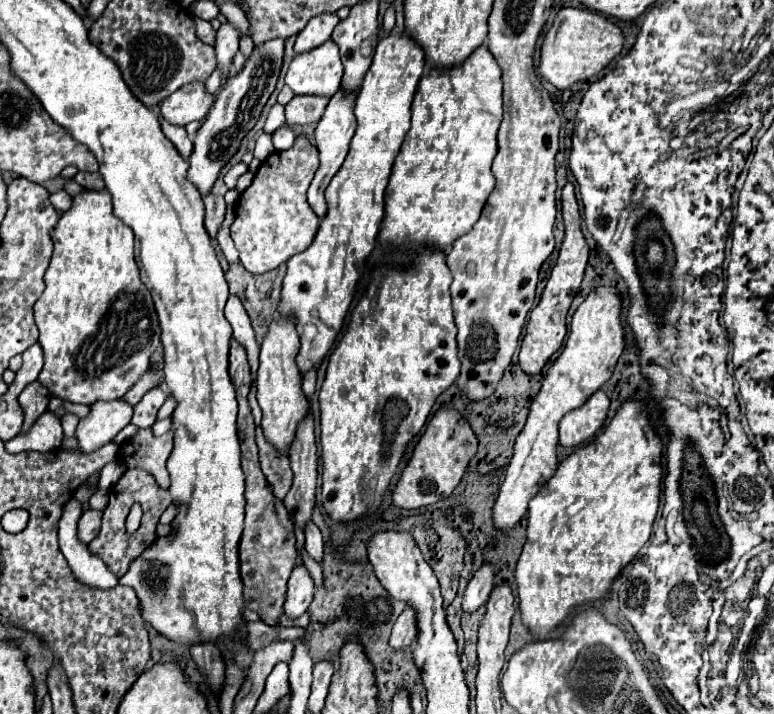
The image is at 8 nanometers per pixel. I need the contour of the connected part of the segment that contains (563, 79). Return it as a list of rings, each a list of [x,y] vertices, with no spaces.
[[[562,8],[544,38],[538,72],[556,88],[566,90],[572,84],[590,80],[592,76],[602,72],[622,52],[622,46],[622,30],[606,16],[580,8]]]

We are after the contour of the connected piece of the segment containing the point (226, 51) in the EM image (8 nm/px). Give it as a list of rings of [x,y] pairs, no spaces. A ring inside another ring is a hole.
[[[224,22],[220,28],[218,28],[218,36],[216,36],[216,58],[218,58],[218,66],[224,70],[224,78],[228,78],[228,70],[230,70],[230,64],[232,64],[232,58],[234,54],[238,52],[238,40],[240,40],[240,30],[230,24],[230,22]]]

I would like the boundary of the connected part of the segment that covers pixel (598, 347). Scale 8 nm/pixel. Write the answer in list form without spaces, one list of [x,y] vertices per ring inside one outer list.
[[[596,286],[578,306],[570,322],[570,334],[562,352],[548,368],[542,388],[530,406],[524,430],[514,444],[514,456],[506,468],[500,492],[494,504],[494,524],[498,530],[510,530],[520,522],[528,510],[528,502],[536,496],[540,486],[556,472],[558,422],[564,412],[578,408],[592,392],[602,388],[614,372],[614,366],[624,350],[624,326],[620,318],[622,298],[616,286]]]

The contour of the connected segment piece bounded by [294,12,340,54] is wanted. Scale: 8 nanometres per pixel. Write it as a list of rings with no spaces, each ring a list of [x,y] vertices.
[[[324,12],[324,14],[318,14],[314,16],[306,28],[298,34],[296,38],[296,44],[294,44],[294,52],[300,54],[300,52],[306,52],[306,50],[312,50],[316,46],[320,46],[322,42],[326,42],[330,36],[332,36],[332,30],[334,26],[340,22],[338,14],[336,12]]]

